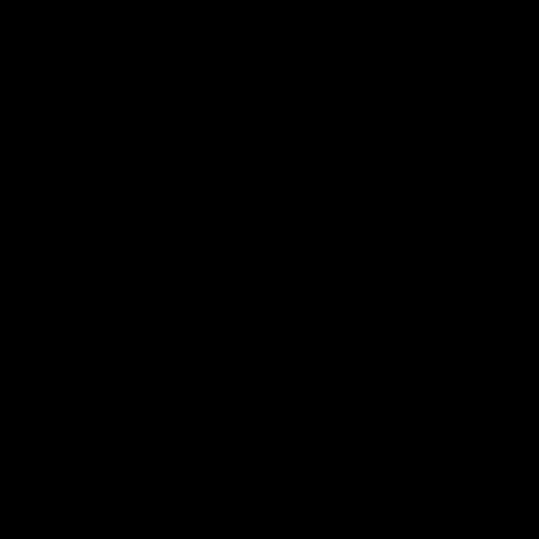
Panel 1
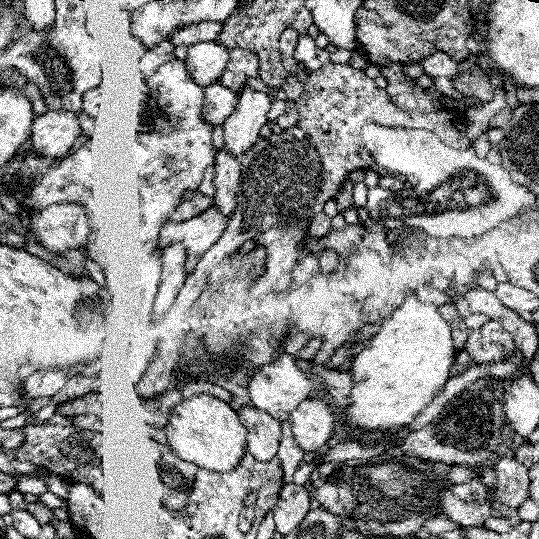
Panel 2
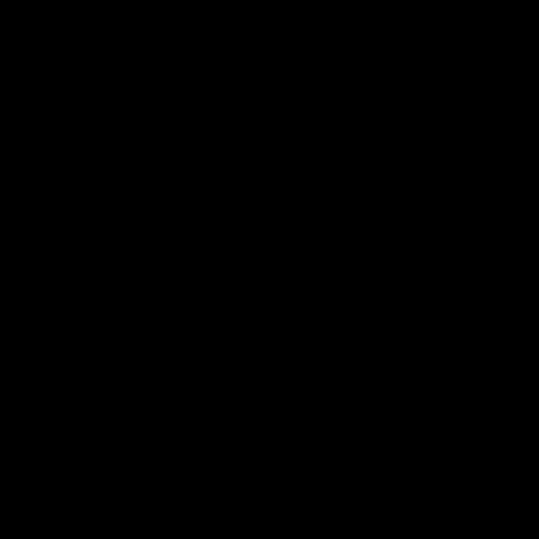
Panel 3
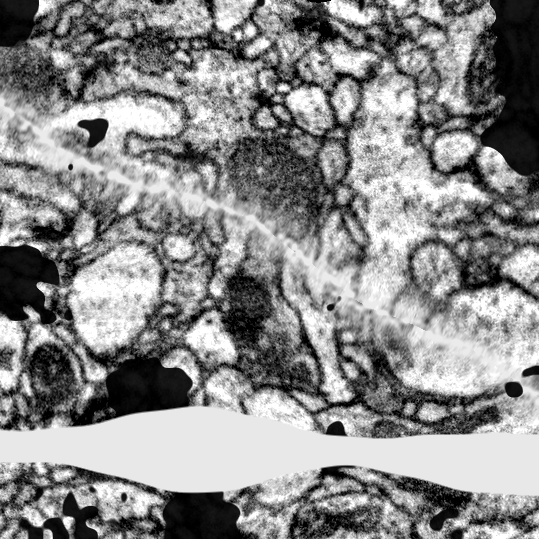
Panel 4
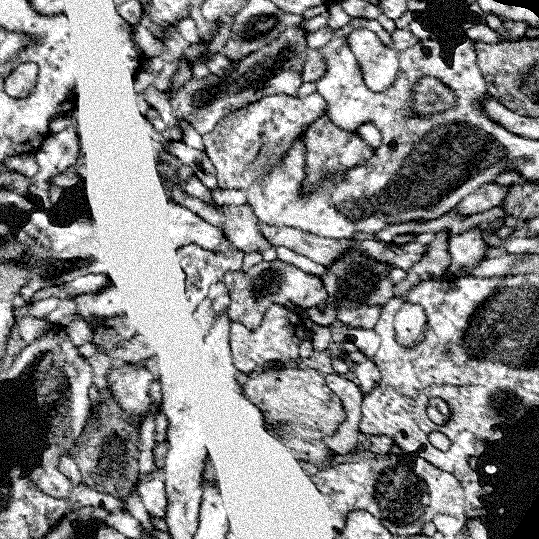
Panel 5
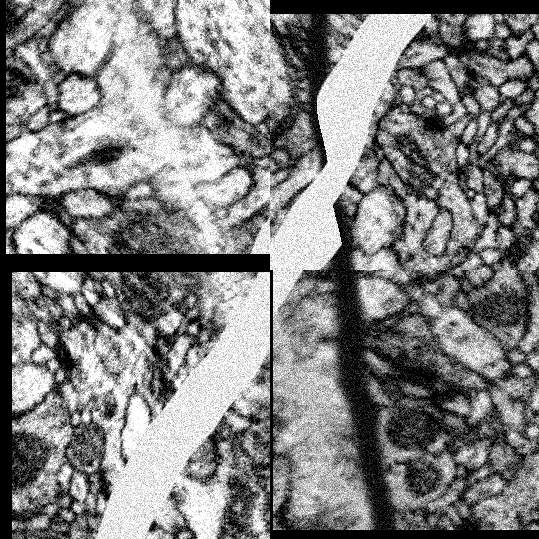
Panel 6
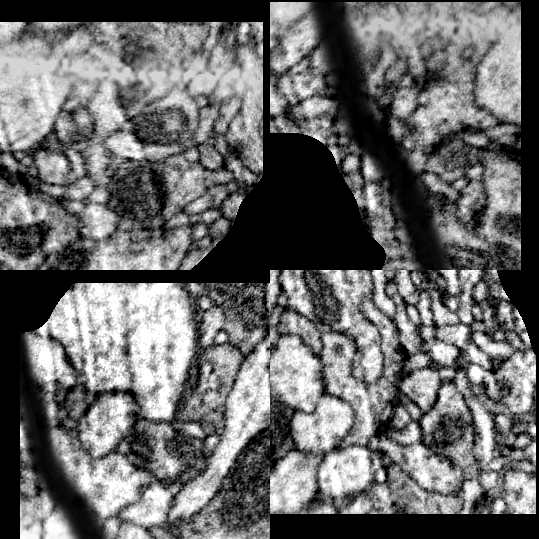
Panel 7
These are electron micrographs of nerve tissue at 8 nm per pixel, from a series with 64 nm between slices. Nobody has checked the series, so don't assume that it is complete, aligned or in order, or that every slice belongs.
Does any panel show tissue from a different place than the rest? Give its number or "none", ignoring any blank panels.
5

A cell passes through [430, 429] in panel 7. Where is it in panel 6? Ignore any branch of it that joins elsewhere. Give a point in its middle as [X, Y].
[501, 310]

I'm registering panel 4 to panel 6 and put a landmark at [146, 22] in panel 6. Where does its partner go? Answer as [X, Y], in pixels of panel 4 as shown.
[520, 250]

